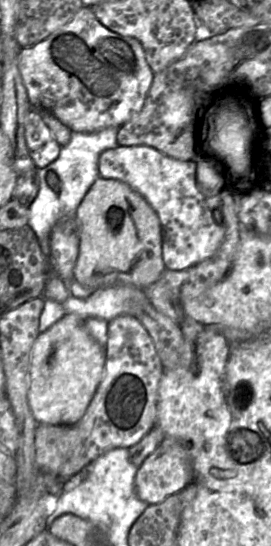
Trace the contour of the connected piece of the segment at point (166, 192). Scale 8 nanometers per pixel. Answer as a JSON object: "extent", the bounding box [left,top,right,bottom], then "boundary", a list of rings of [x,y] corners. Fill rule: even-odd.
{"extent":[98,146,226,270],"boundary":[[[118,146],[100,154],[98,170],[103,178],[128,184],[155,210],[162,229],[162,256],[166,269],[184,270],[215,255],[226,234],[221,213],[222,199],[220,194],[206,195],[199,187],[196,181],[196,158],[193,161],[181,161],[148,146]]]}

